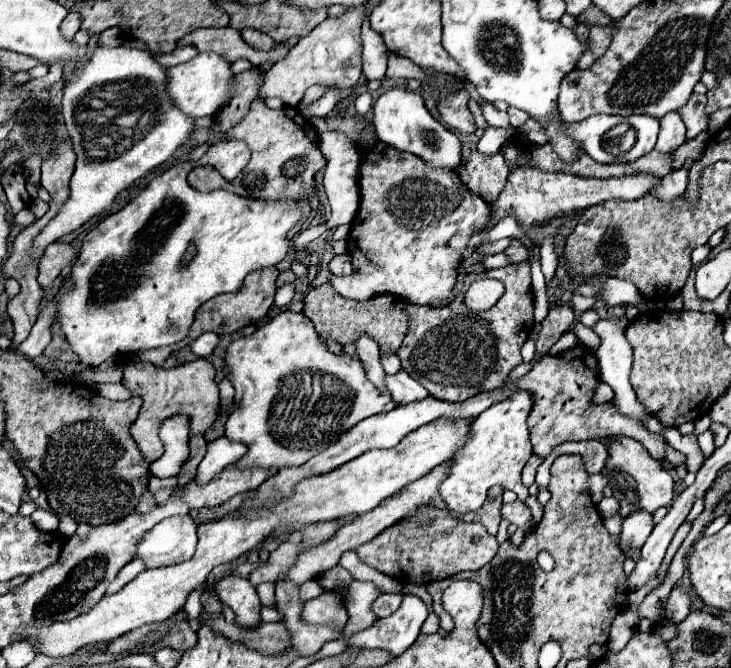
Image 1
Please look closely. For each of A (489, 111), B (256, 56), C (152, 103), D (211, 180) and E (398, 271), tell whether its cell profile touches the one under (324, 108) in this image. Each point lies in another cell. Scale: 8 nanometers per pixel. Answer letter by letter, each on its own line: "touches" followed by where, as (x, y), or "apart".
A: apart
B: apart
C: apart
D: touches (301, 113)
E: touches (319, 116)

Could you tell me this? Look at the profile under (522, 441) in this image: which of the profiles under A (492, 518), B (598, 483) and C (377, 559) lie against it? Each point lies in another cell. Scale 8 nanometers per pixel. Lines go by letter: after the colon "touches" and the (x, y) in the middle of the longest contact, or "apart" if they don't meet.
A: touches (485, 500)
B: apart
C: touches (452, 513)

